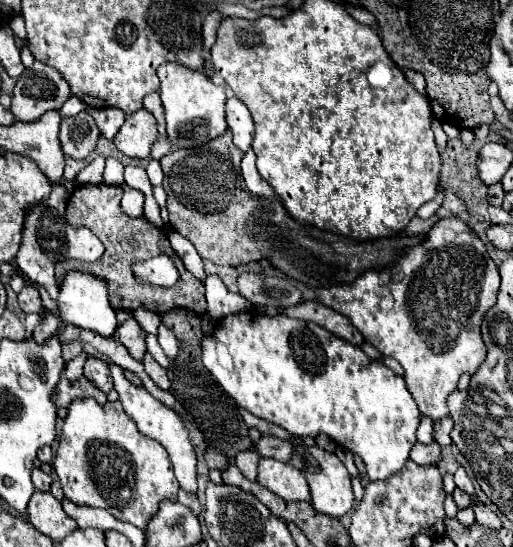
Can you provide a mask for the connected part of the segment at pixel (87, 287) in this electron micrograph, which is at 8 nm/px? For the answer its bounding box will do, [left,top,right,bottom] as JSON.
[56,272,118,336]

